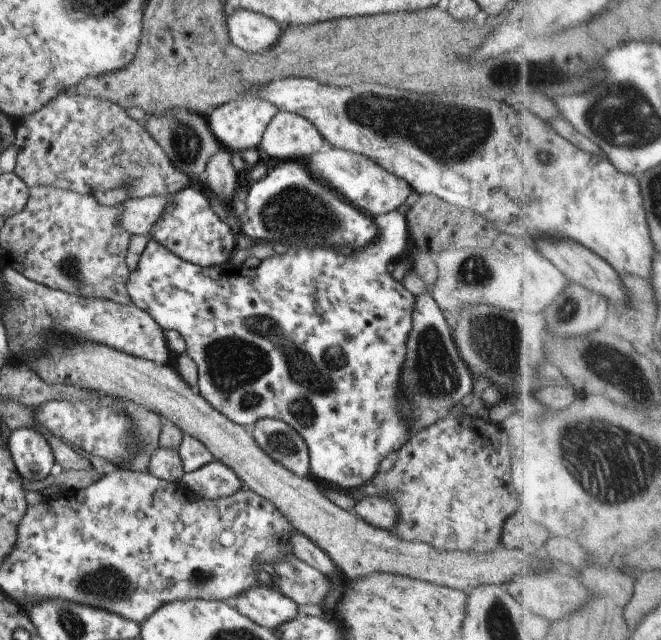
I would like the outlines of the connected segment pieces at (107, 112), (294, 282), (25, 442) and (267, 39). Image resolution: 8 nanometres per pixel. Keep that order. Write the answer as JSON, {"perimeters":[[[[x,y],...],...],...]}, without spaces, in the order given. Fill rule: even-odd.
{"perimeters":[[[[60,93],[45,107],[18,122],[16,127],[17,137],[12,147],[16,151],[17,161],[13,172],[28,188],[44,185],[73,193],[91,194],[96,189],[105,191],[128,183],[131,198],[141,199],[172,195],[190,184],[188,175],[171,163],[144,123],[135,121],[128,116],[125,108],[109,100],[78,93]]],[[[398,209],[377,216],[375,223],[379,228],[377,240],[359,251],[354,251],[352,256],[338,254],[329,248],[308,249],[306,246],[304,248],[296,246],[282,255],[275,254],[264,259],[257,268],[252,269],[242,265],[226,264],[226,262],[202,268],[176,256],[157,240],[149,239],[136,270],[131,271],[127,282],[127,291],[134,305],[147,312],[164,331],[174,329],[182,335],[187,346],[186,353],[197,364],[199,381],[196,390],[202,398],[232,422],[241,425],[250,427],[258,419],[266,417],[287,422],[304,437],[309,448],[310,477],[318,483],[322,482],[347,492],[361,488],[364,482],[372,480],[373,476],[378,474],[380,462],[390,452],[399,451],[413,437],[409,431],[409,418],[399,411],[401,402],[399,379],[407,355],[407,342],[412,330],[412,315],[417,298],[400,281],[397,281],[386,267],[389,262],[394,262],[398,256],[409,250],[410,245],[407,240],[410,237],[409,228],[406,215],[401,214]]],[[[28,427],[11,430],[8,446],[23,479],[38,482],[56,471],[51,444],[40,430]]],[[[237,10],[225,23],[231,41],[245,51],[263,53],[277,45],[284,26],[260,13]]]]}

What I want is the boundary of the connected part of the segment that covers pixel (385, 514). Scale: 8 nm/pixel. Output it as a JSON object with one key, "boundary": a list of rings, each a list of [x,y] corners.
{"boundary":[[[378,495],[365,496],[354,505],[352,513],[370,526],[390,531],[397,519],[397,506]]]}

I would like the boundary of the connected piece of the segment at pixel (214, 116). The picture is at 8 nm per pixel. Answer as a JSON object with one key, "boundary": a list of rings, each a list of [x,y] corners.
{"boundary":[[[246,94],[213,108],[210,116],[206,118],[206,122],[212,134],[224,148],[228,148],[230,152],[242,152],[247,148],[259,146],[268,123],[278,111],[273,104],[264,99],[258,98],[256,95]]]}

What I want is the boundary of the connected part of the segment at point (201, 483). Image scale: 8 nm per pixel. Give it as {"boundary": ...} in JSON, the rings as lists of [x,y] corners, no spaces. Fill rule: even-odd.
{"boundary":[[[212,461],[196,470],[185,472],[180,483],[206,499],[226,498],[244,488],[241,478],[220,461]]]}

